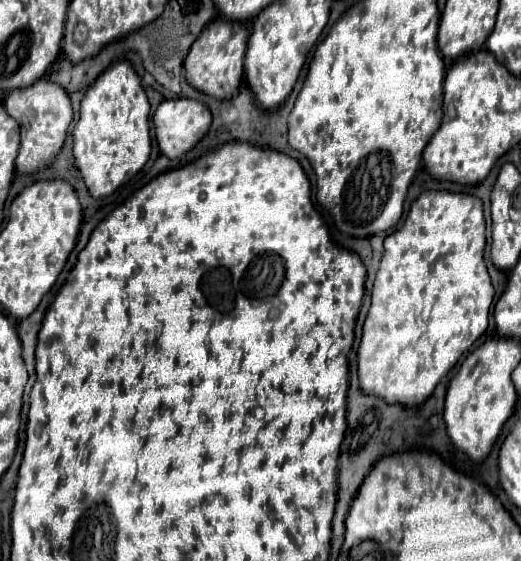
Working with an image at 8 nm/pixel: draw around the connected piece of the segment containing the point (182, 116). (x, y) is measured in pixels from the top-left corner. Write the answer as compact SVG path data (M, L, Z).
M165 99L153 123L161 153L169 159L179 159L207 135L211 113L203 103L193 99Z

